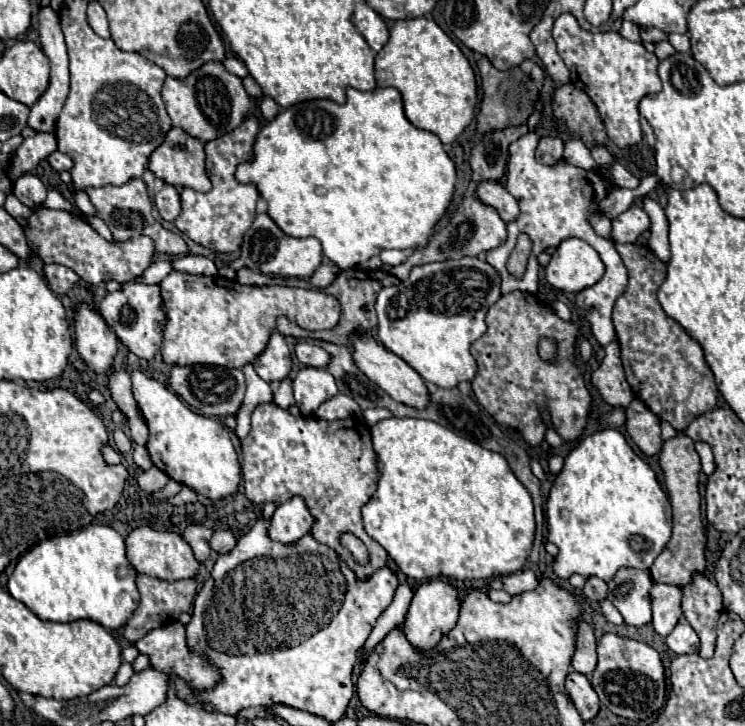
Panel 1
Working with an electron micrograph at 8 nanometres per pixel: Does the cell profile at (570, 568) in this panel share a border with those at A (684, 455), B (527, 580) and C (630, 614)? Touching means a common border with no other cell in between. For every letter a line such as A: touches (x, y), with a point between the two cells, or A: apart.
A: touches (671, 527)
B: apart
C: touches (627, 567)

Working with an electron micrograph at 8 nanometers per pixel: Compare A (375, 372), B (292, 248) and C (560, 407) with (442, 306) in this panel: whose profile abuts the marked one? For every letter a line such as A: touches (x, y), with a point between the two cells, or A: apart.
A: touches (401, 359)
B: apart
C: touches (480, 337)

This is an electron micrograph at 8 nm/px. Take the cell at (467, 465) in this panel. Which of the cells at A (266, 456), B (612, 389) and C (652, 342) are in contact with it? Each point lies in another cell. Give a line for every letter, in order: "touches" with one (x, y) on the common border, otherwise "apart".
A: touches (371, 497)
B: apart
C: apart

